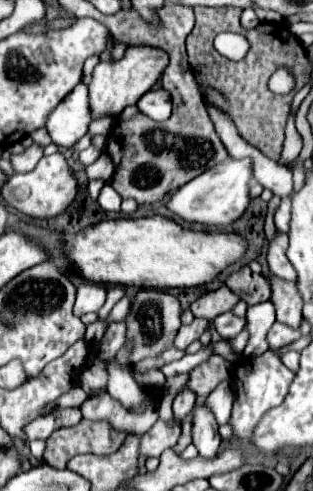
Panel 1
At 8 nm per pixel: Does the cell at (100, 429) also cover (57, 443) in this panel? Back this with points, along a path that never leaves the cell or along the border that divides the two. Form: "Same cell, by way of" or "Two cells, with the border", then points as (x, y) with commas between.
Same cell, by way of (61, 443)

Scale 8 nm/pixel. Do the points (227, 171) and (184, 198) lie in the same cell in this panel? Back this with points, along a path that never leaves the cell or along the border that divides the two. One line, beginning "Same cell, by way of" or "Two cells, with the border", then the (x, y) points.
Same cell, by way of (207, 185)

